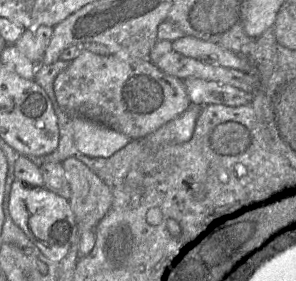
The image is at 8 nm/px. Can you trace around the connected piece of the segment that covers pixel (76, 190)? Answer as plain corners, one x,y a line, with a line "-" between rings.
69,157
62,162
71,188
70,206
78,227
95,228
111,207
110,188
88,166

